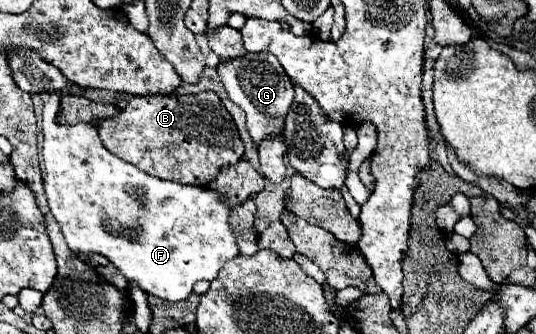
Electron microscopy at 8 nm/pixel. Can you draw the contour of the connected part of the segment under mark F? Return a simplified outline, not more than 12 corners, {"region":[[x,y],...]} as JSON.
{"region":[[42,111],[70,250],[168,302],[238,254],[214,190],[148,176]]}

